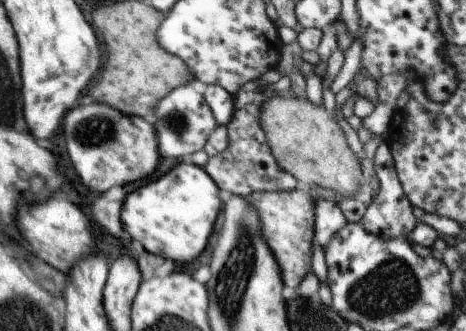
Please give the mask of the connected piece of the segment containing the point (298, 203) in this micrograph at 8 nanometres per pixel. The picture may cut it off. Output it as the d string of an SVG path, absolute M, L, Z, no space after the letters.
M299 187L291 191L254 192L246 202L258 212L264 240L280 264L283 284L297 289L302 278L312 268L312 241L315 233L313 196L305 187Z

